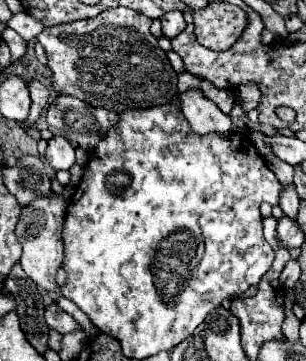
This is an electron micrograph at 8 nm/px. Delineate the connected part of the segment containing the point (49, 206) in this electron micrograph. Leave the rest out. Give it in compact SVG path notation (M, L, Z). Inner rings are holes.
M41 196L29 206L23 208L21 220L17 224L17 238L23 246L23 256L21 256L21 268L25 274L43 290L55 292L57 290L57 270L63 266L63 242L61 242L61 224L63 224L63 214L67 208L67 198L65 196Z

